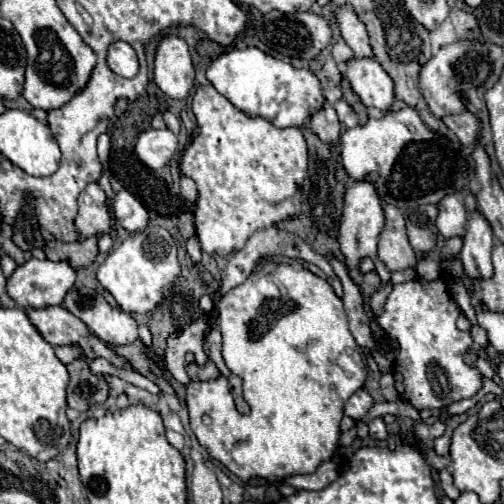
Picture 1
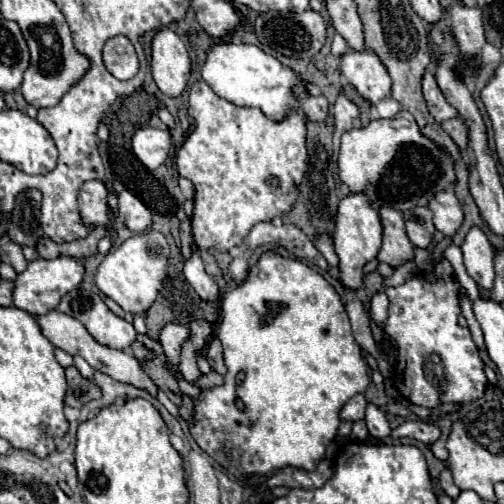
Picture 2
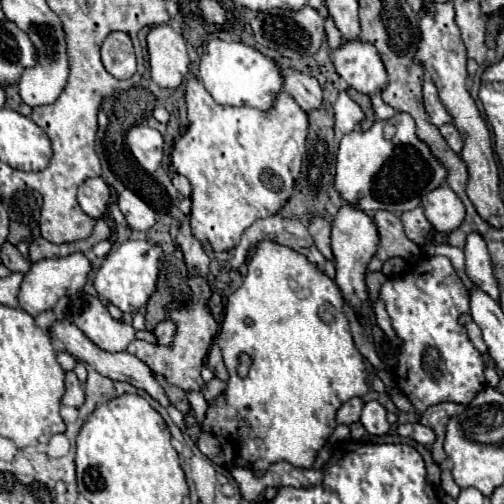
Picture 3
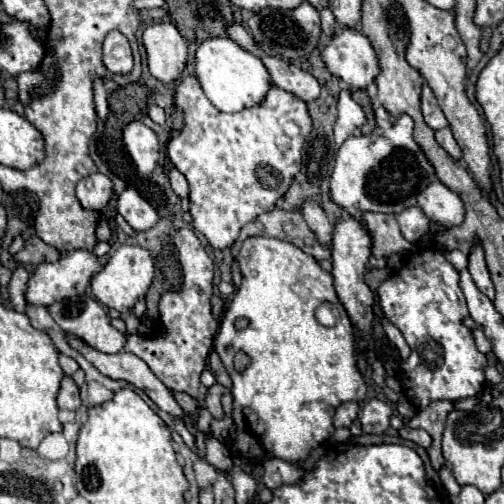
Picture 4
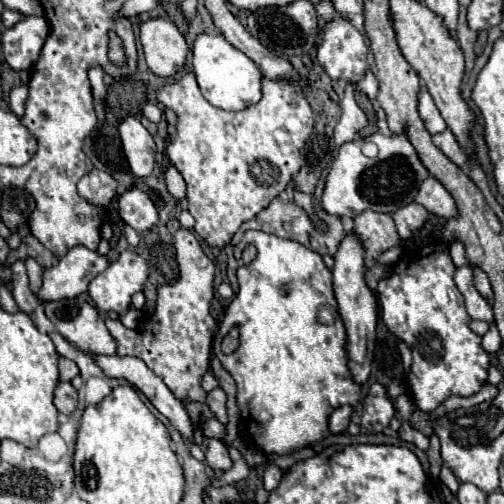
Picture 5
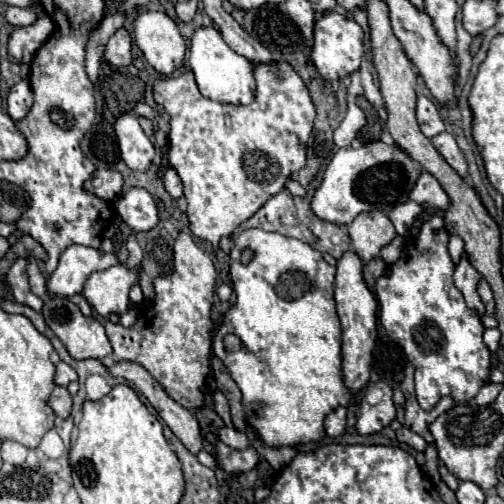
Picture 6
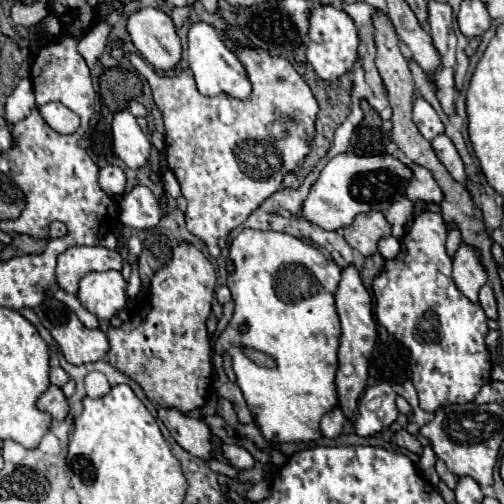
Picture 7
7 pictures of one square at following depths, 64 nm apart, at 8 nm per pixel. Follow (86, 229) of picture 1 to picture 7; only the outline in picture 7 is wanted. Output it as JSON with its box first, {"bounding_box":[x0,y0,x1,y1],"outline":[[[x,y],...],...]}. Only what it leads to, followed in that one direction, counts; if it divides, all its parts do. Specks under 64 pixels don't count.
{"bounding_box":[98,166,126,198],"outline":[[[104,166],[104,168],[100,168],[98,184],[100,184],[102,192],[106,192],[112,198],[118,198],[124,194],[126,176],[124,176],[122,168],[118,168],[118,166]]]}

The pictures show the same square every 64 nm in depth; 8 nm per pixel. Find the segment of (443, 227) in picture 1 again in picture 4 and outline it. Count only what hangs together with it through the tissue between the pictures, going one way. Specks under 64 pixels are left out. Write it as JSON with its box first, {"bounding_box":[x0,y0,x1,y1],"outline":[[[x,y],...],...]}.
{"bounding_box":[418,182,464,228],"outline":[[[432,182],[418,196],[418,206],[438,226],[452,228],[464,220],[464,202],[456,192],[446,188],[442,182]]]}

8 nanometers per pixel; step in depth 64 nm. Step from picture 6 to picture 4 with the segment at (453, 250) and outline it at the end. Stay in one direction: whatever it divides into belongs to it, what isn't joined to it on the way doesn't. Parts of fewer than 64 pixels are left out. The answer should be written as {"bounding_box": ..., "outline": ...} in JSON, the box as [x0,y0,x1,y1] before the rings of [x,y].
{"bounding_box":[444,250,468,272],"outline":[[[446,250],[444,256],[448,258],[448,262],[450,262],[458,272],[464,270],[466,264],[468,264],[468,256],[466,256],[464,252],[460,252],[460,250]]]}

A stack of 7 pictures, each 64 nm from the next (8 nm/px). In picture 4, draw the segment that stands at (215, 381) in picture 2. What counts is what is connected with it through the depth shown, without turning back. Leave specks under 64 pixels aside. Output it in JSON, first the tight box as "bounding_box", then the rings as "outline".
{"bounding_box":[204,384,224,418],"outline":[[[214,384],[214,386],[210,386],[208,388],[208,392],[206,392],[206,398],[204,398],[204,404],[206,404],[206,408],[212,412],[212,416],[214,418],[222,418],[224,416],[224,410],[222,410],[222,404],[220,404],[220,398],[222,398],[222,394],[224,394],[224,386],[222,384]]]}

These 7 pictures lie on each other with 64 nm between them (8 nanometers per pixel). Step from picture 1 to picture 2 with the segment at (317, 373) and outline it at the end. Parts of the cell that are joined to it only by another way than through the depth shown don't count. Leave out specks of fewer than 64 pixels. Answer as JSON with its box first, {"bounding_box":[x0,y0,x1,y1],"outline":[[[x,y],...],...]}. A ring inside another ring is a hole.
{"bounding_box":[190,252,370,478],"outline":[[[266,252],[258,260],[256,270],[250,270],[250,276],[240,286],[222,296],[218,336],[222,340],[228,374],[222,386],[200,390],[200,396],[194,398],[190,432],[198,446],[236,478],[252,474],[272,476],[286,466],[304,472],[314,470],[336,436],[340,408],[370,384],[368,364],[352,336],[340,294],[304,262]],[[238,372],[246,374],[240,388],[236,388]],[[236,396],[244,402],[244,410],[236,408]]]}

